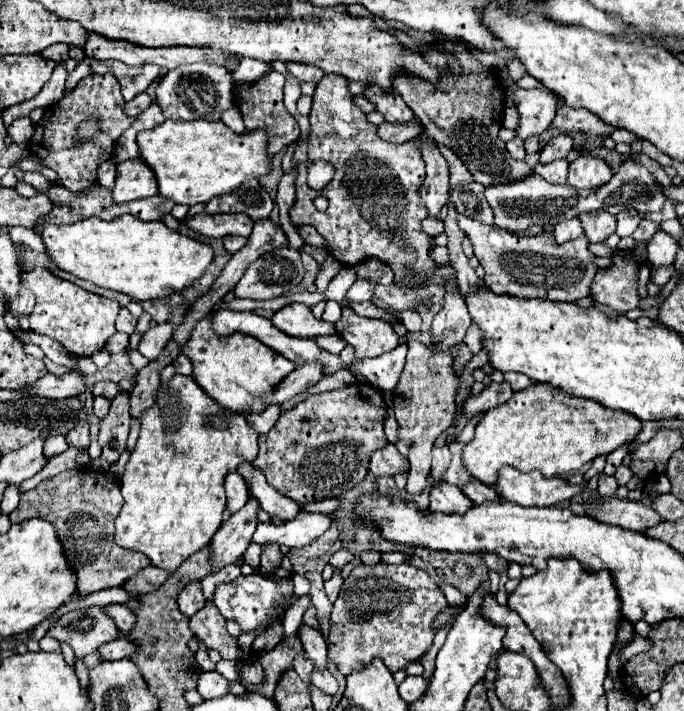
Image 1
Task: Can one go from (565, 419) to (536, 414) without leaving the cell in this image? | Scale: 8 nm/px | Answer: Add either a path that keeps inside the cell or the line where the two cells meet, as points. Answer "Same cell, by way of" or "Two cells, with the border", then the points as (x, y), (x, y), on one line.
Same cell, by way of (551, 417)

